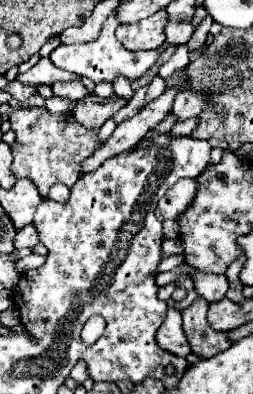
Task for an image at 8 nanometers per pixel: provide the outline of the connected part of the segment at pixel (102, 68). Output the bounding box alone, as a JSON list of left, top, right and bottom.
[51,16,161,84]

